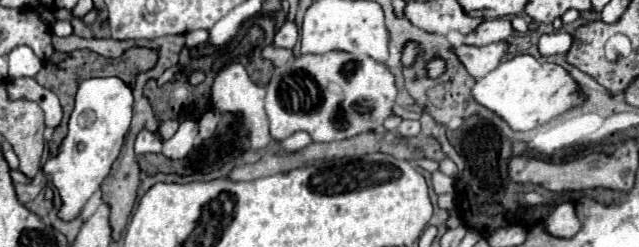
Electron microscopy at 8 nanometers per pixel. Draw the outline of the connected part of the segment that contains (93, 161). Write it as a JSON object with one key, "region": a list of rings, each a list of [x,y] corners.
{"region":[[[89,78],[79,84],[75,108],[69,118],[69,132],[57,148],[57,154],[43,166],[45,174],[51,178],[51,184],[59,190],[61,220],[69,222],[77,218],[85,202],[99,190],[103,178],[109,174],[131,124],[131,106],[131,88],[121,78]]]}

